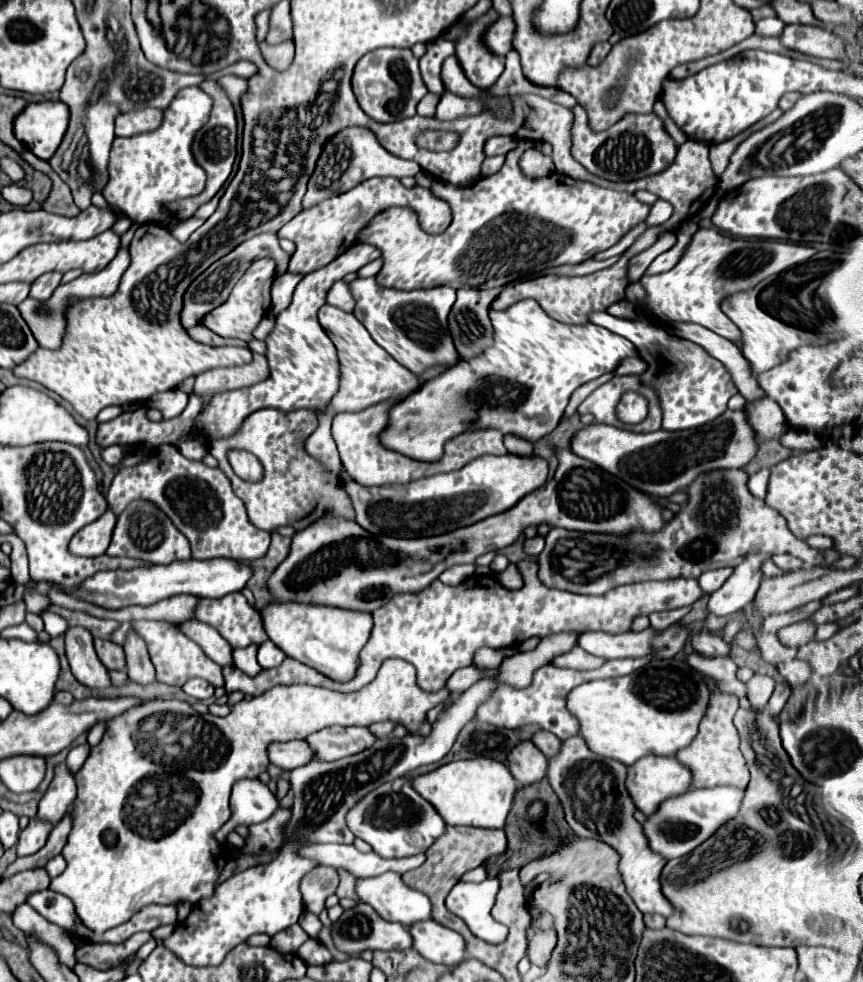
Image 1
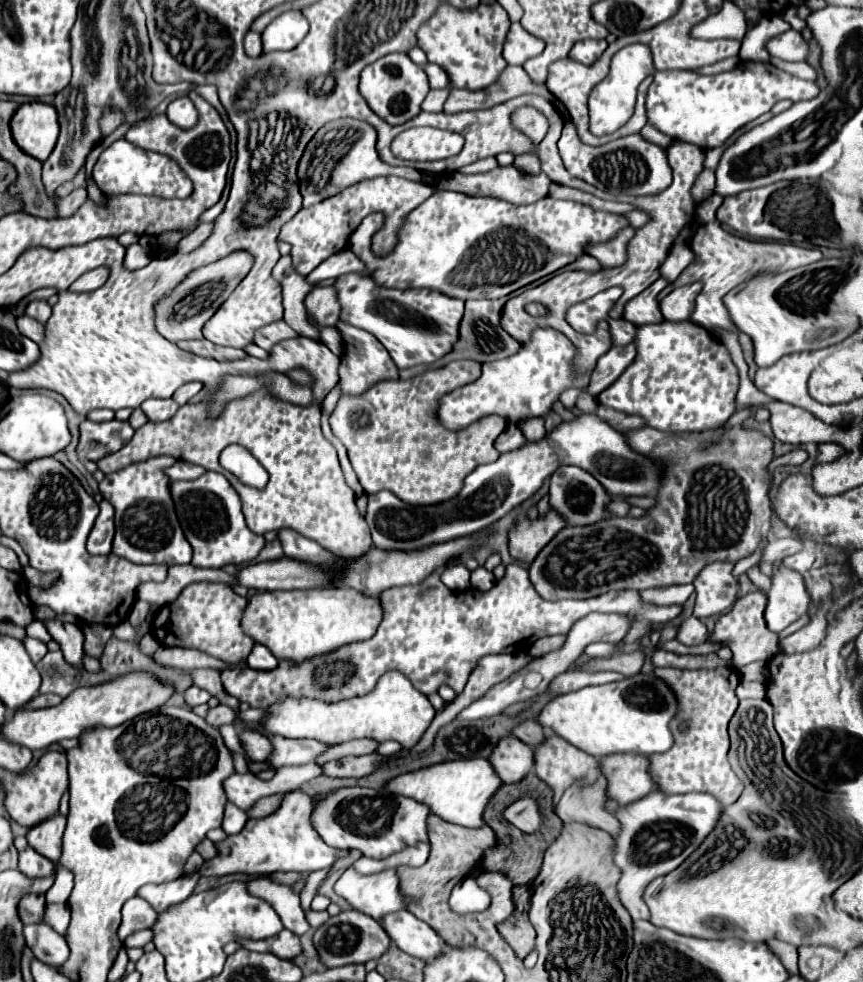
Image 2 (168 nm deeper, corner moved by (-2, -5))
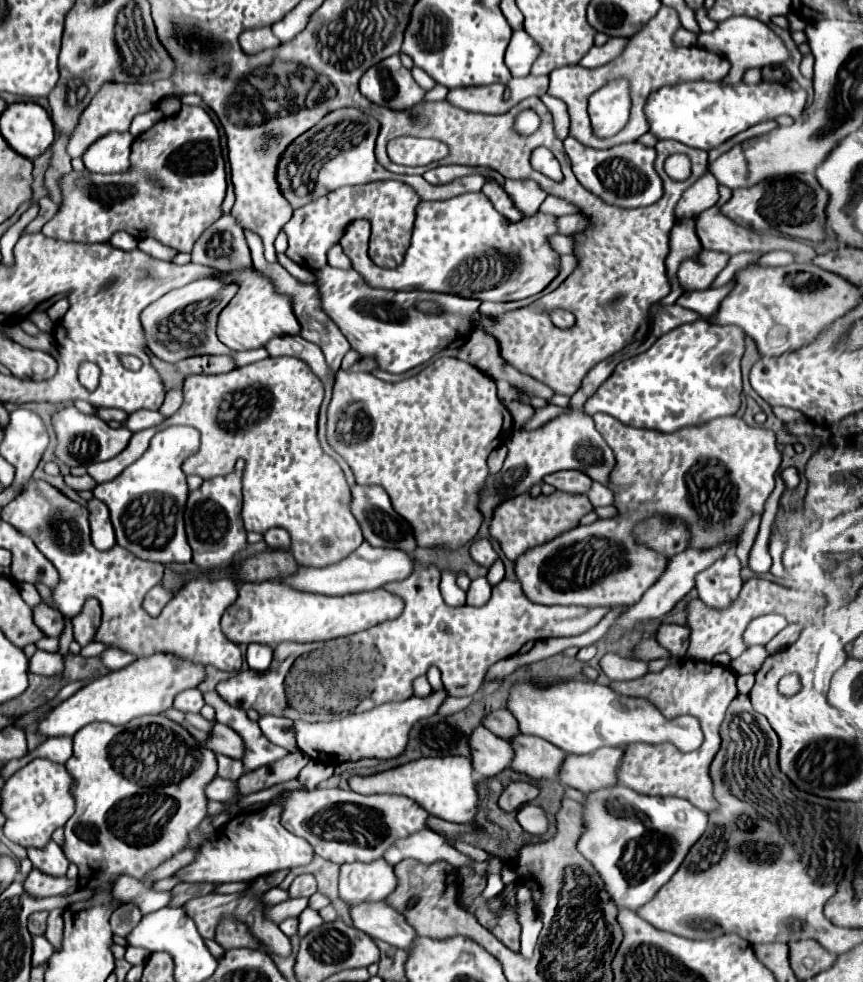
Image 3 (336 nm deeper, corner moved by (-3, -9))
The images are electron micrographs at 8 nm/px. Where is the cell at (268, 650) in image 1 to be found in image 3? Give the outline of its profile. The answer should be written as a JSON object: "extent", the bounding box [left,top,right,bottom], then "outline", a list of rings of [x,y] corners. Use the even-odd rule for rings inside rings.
{"extent":[246,643,272,671],"outline":[[[250,643],[246,651],[246,661],[250,669],[254,671],[266,671],[272,661],[272,647],[266,647],[262,643]]]}

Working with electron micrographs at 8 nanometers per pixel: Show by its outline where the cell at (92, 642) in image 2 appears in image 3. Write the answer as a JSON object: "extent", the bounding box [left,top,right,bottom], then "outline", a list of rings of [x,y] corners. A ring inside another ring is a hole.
{"extent":[72,599,100,647],"outline":[[[86,599],[82,611],[72,617],[72,625],[74,625],[74,639],[82,647],[92,643],[94,633],[100,625],[100,603],[96,599]]]}

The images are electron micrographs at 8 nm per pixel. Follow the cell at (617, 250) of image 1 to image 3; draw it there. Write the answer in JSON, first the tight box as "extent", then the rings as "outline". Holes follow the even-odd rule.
{"extent":[550,235,574,255],"outline":[[[554,235],[550,245],[554,247],[554,251],[558,251],[558,255],[568,255],[574,251],[574,241],[570,235]]]}

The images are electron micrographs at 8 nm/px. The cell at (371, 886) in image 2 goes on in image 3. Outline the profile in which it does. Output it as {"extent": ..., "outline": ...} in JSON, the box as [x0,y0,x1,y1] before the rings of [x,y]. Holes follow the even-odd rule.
{"extent":[340,859,396,903],"outline":[[[384,859],[374,863],[344,863],[340,865],[340,897],[348,903],[384,901],[396,887],[392,865]]]}

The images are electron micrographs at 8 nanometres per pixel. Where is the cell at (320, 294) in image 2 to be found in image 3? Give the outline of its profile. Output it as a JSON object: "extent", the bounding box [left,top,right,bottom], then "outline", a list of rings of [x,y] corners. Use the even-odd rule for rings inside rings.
{"extent":[244,229,350,369],"outline":[[[248,229],[244,231],[244,235],[246,235],[246,243],[248,243],[250,251],[252,251],[254,269],[258,269],[264,277],[268,277],[268,279],[272,281],[274,289],[280,291],[280,295],[290,297],[292,311],[294,311],[296,319],[298,319],[300,325],[302,325],[302,333],[300,333],[300,337],[306,339],[306,341],[312,341],[314,345],[318,345],[318,347],[322,349],[322,353],[324,353],[324,357],[326,357],[326,363],[328,363],[332,369],[340,369],[340,361],[342,361],[342,357],[346,355],[346,351],[350,349],[350,345],[348,345],[346,337],[340,333],[340,329],[334,327],[334,321],[322,311],[322,307],[320,307],[320,293],[318,293],[318,287],[316,287],[316,285],[306,285],[306,283],[296,281],[296,279],[294,279],[294,277],[292,277],[282,265],[278,265],[278,263],[268,263],[268,261],[264,259],[264,255],[262,255],[262,241],[258,239],[258,235],[256,235],[254,231],[248,231]]]}

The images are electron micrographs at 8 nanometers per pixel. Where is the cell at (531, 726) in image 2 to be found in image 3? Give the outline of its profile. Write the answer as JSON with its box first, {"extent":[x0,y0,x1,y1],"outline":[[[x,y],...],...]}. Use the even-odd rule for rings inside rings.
{"extent":[482,709,518,739],"outline":[[[508,709],[490,711],[490,715],[486,715],[482,725],[488,731],[492,731],[494,735],[502,737],[502,739],[510,739],[510,737],[518,735],[518,723],[516,723],[516,719],[512,717],[512,713]]]}

